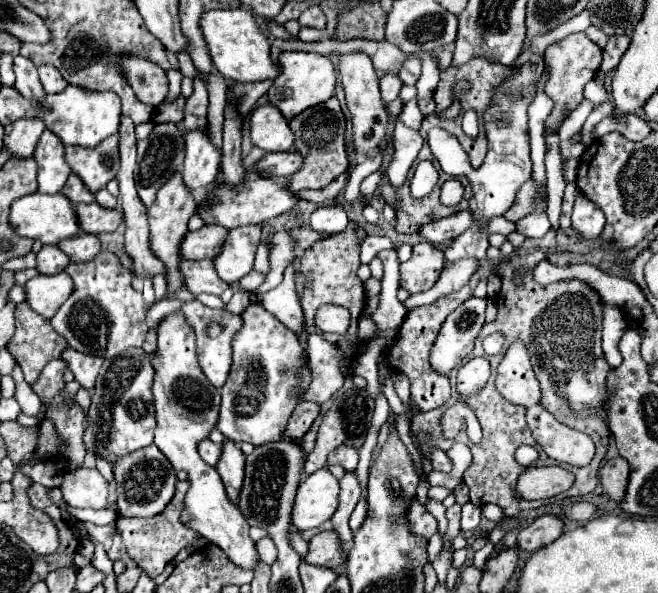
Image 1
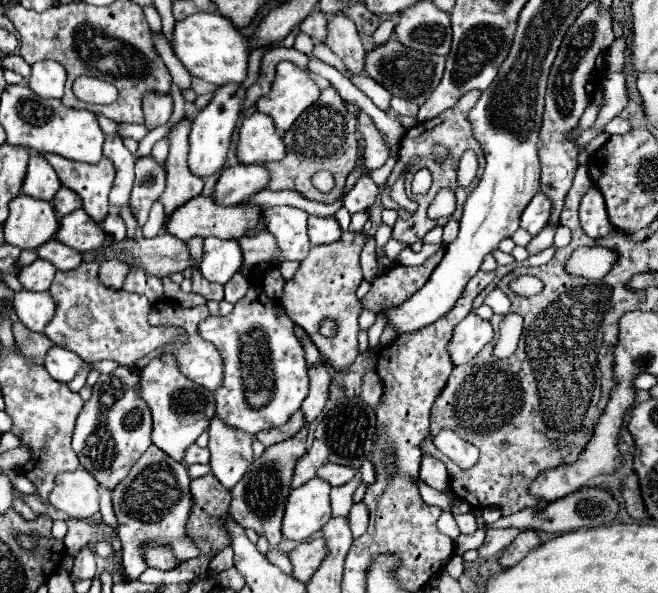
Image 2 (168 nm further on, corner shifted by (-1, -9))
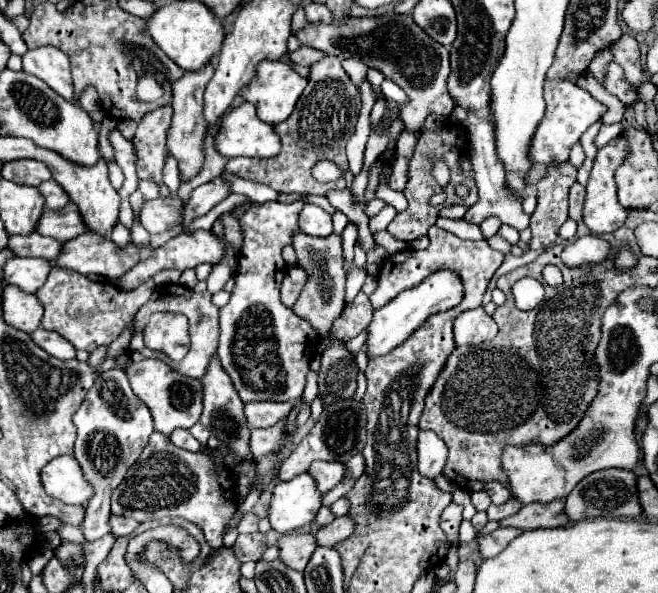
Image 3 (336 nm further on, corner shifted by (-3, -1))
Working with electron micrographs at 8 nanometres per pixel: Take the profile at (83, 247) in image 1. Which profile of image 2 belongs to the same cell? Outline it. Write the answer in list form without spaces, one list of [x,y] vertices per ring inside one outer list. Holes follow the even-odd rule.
[[[49,240],[43,246],[39,246],[37,254],[39,254],[39,258],[45,258],[51,264],[55,264],[57,270],[73,270],[73,268],[79,268],[83,262],[81,252],[61,244],[57,240]]]

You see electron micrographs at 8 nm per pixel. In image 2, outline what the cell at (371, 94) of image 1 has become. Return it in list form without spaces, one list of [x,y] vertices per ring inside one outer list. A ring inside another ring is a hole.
[[[341,14],[331,16],[329,26],[327,26],[327,40],[325,42],[331,48],[331,52],[337,54],[343,60],[349,74],[367,76],[367,72],[365,72],[367,52],[363,48],[363,42],[357,34],[355,24],[349,18],[345,18]]]

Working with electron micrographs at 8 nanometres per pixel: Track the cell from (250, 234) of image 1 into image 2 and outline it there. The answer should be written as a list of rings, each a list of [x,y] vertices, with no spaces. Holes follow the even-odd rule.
[[[205,238],[199,270],[209,282],[217,284],[227,284],[235,274],[243,274],[245,278],[251,276],[251,270],[243,264],[243,252],[237,240]]]

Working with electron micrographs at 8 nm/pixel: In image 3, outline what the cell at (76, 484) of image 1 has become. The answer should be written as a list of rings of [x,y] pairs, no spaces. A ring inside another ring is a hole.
[[[69,454],[57,456],[41,468],[41,482],[51,498],[65,504],[87,504],[93,496],[91,486],[83,480],[83,472],[77,460]]]

